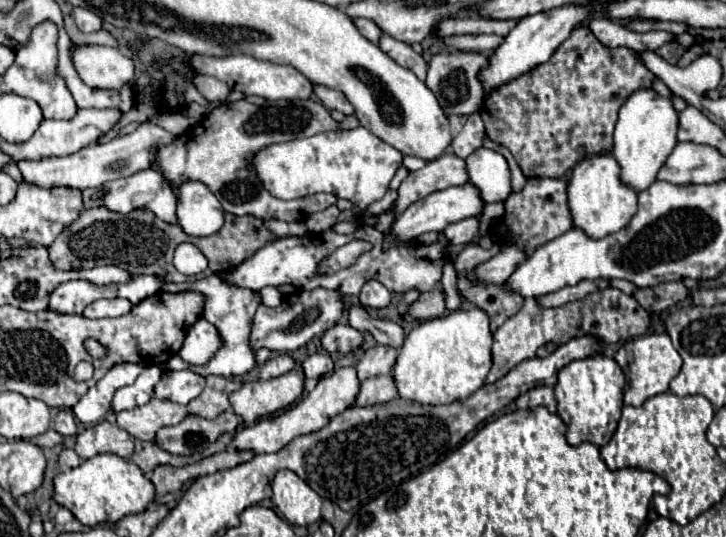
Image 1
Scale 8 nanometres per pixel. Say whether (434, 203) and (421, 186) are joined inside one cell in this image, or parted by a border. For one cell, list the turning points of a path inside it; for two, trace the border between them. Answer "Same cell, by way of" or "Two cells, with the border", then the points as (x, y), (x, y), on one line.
Two cells, with the border (388, 233), (395, 218), (401, 215), (412, 203), (424, 199), (430, 193), (435, 193), (448, 187), (465, 185), (469, 182)

